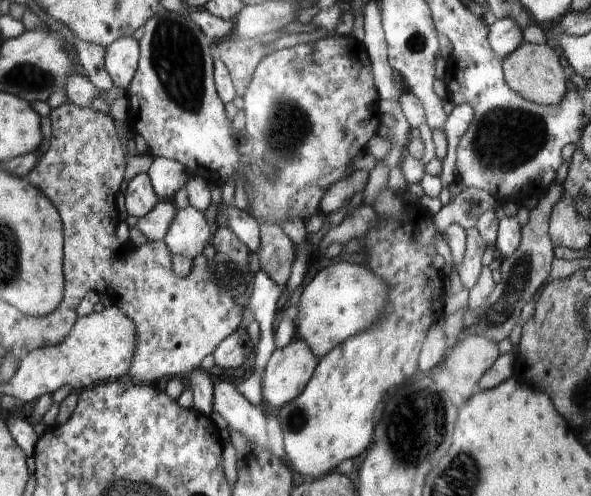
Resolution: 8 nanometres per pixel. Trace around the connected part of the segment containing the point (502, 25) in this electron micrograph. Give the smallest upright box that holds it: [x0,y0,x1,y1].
[487,18,524,58]

